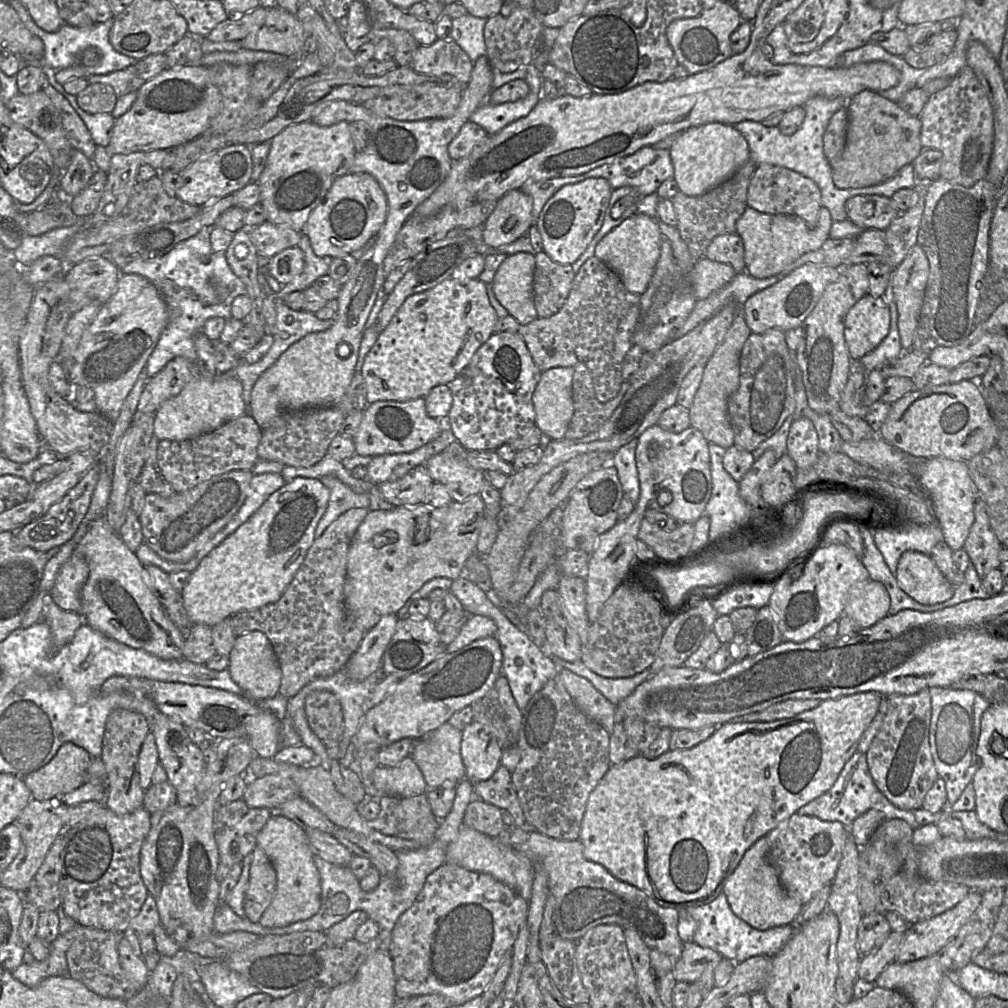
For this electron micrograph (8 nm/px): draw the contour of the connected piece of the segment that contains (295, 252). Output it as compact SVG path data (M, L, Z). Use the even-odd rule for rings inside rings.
M295 246L287 248L267 260L266 268L281 285L288 284L304 268L304 253Z

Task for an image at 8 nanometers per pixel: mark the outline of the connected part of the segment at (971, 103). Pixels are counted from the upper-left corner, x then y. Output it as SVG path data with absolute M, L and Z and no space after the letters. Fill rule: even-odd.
M968 65L951 78L946 88L930 95L917 117L921 121L920 141L923 149L938 149L943 154L940 177L964 187L971 187L977 181L986 178L993 150L993 112L984 88Z

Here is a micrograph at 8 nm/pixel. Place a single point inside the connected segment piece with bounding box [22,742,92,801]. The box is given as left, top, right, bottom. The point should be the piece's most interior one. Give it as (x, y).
(68, 770)

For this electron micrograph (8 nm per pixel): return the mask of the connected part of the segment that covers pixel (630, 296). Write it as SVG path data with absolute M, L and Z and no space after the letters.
M592 256L575 274L567 300L560 310L550 317L537 317L529 324L520 324L517 333L525 341L541 372L584 363L591 373L595 396L604 403L619 392L623 361L632 347L632 337L640 319L640 295L628 291L616 272Z

